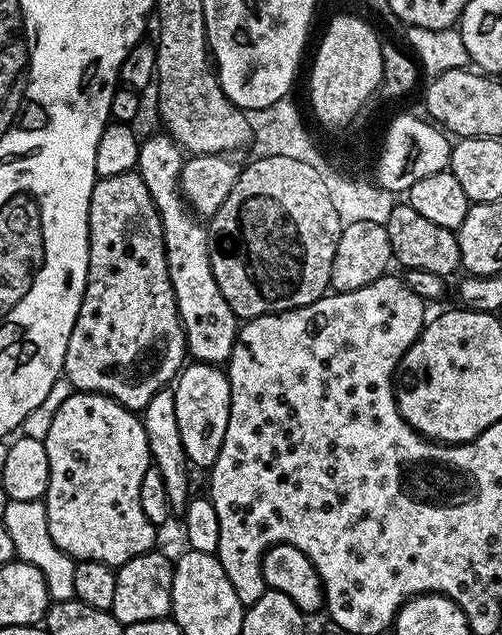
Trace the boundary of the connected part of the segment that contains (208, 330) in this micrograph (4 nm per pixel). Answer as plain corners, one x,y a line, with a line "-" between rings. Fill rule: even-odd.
151,135
139,144
137,170
141,181
145,181
145,186
149,188
149,197
153,197
161,217
165,261
185,333
188,356
200,363
223,365
231,358
241,323
235,318
233,309
229,309
229,301
221,297
221,289
217,289
211,264
208,228
199,224
202,222
188,207
187,200
179,189
184,158
183,148
170,135

